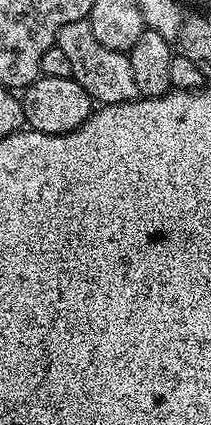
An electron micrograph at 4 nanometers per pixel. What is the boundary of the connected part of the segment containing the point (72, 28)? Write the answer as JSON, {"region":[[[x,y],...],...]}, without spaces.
{"region":[[[86,19],[72,21],[58,30],[56,45],[64,52],[64,58],[72,65],[71,79],[75,79],[95,104],[111,107],[117,103],[130,103],[139,98],[136,81],[132,77],[132,65],[127,52],[104,49],[92,34]]]}

